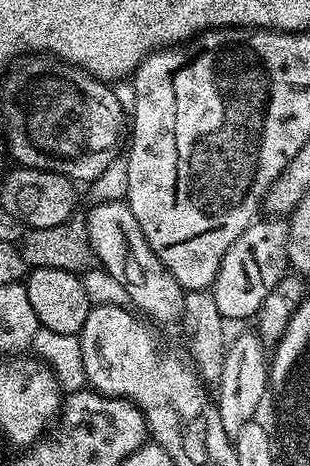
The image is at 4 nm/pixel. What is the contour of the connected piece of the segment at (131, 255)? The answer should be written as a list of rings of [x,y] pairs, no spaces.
[[[127,201],[97,202],[91,208],[93,210],[86,214],[86,221],[95,261],[103,270],[110,272],[122,288],[126,288],[126,296],[130,296],[132,306],[141,315],[149,319],[157,318],[160,322],[172,322],[176,317],[179,319],[186,305],[186,291],[162,264],[154,248],[150,248]]]

